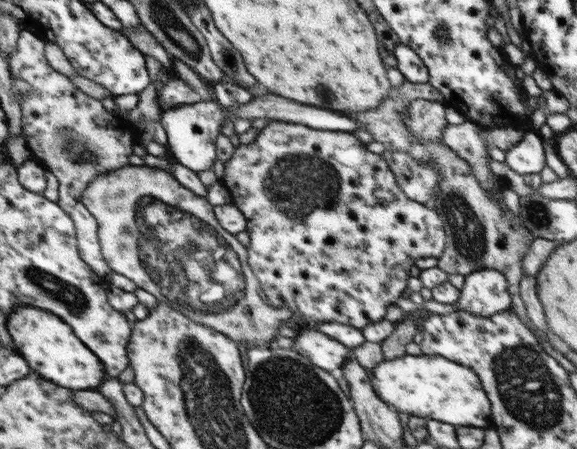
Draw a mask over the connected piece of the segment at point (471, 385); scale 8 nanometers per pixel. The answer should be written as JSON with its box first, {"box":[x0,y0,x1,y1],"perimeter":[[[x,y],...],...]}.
{"box":[371,355,493,428],"perimeter":[[[403,355],[383,360],[371,369],[371,386],[385,404],[410,416],[439,420],[456,427],[488,428],[493,425],[491,404],[478,373],[441,356]]]}

